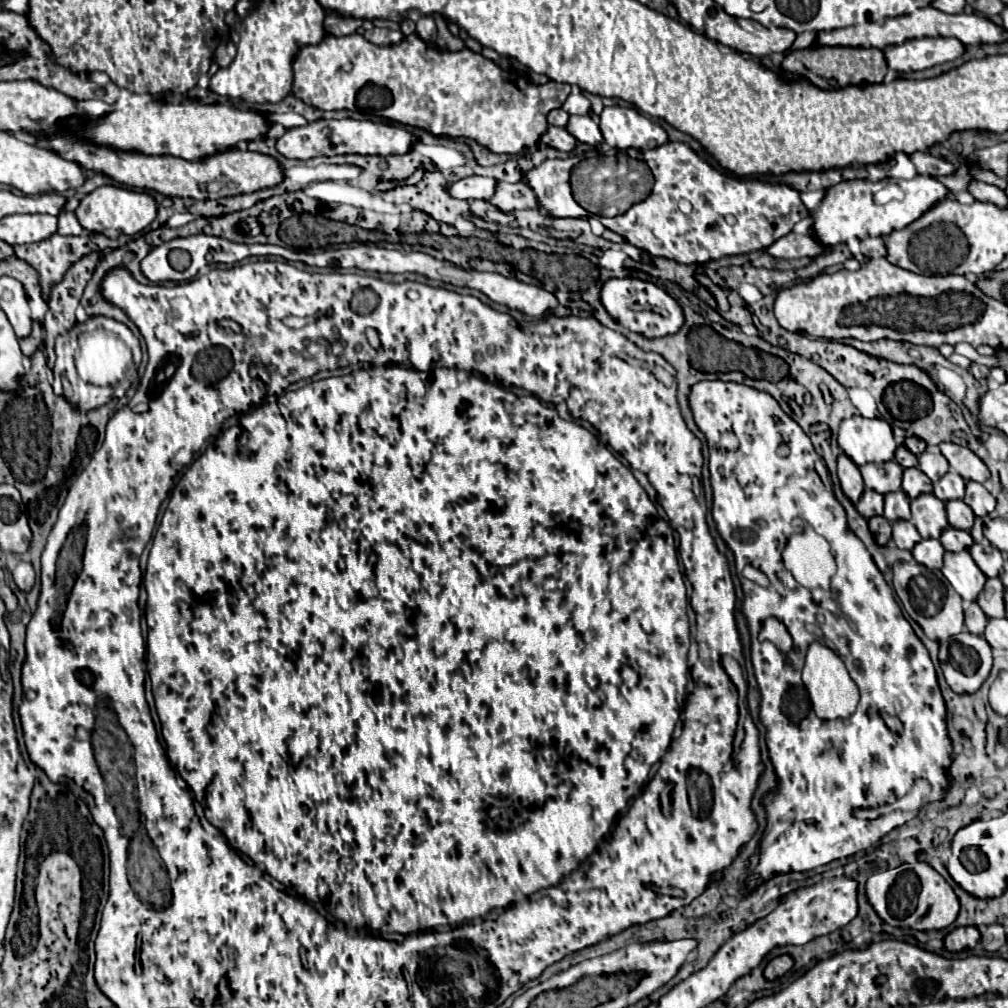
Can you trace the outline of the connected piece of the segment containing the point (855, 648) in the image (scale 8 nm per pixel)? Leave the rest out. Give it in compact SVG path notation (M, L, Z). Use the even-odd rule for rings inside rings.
M695 383L689 393L689 407L693 411L697 427L705 433L707 445L711 447L709 471L713 485L713 519L721 537L733 551L737 573L741 573L746 565L753 565L763 571L771 581L769 587L761 587L747 579L741 581L745 591L743 613L751 629L751 659L761 689L761 721L765 721L765 725L769 723L767 747L779 777L779 791L767 795L763 801L769 825L765 837L759 843L757 855L751 857L753 873L747 879L747 887L753 889L777 873L809 871L835 859L851 857L857 851L863 851L877 843L883 835L903 823L887 819L867 819L863 817L863 811L877 809L903 797L917 777L923 777L931 783L931 801L943 799L949 787L947 769L951 765L951 741L945 723L945 701L937 685L933 661L909 621L903 617L893 597L893 591L873 563L873 557L869 555L861 539L853 531L849 531L843 505L835 499L833 493L827 493L827 489L823 487L813 467L819 455L815 453L811 439L805 435L805 431L779 407L779 403L769 393L757 391L741 383ZM723 431L733 431L739 437L739 451L721 451L717 447L717 435L721 435ZM795 519L805 521L819 535L823 535L829 541L833 557L837 561L837 573L831 579L831 590L817 589L816 597L811 590L799 585L781 563L781 551L787 539L795 531L799 531L795 527ZM819 613L825 617L823 624L817 622L816 616ZM767 617L779 619L789 629L793 637L793 649L789 653L781 653L777 649L767 651L763 643L757 641L761 625ZM814 641L833 648L839 654L858 686L859 705L855 713L843 721L819 721L819 717L811 709L811 701L807 699L801 681L801 669L804 666L807 645ZM855 661L861 663L862 672L855 667ZM881 711L897 715L901 719L905 727L903 735L891 733L891 729L881 719Z

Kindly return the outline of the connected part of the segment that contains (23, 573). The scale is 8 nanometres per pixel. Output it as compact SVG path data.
M19 561L17 567L13 569L13 579L17 583L19 589L23 591L29 591L35 583L35 571L33 571L33 565L31 563L25 563L25 561Z

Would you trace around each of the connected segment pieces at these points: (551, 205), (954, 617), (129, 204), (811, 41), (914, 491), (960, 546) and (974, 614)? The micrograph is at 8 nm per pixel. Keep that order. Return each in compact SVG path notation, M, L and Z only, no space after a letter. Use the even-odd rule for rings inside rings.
M579 157L547 159L539 167L527 173L529 185L539 197L541 207L551 217L589 217L589 213L573 199L571 193L571 169L579 163Z
M899 561L893 565L893 589L903 603L903 609L913 621L921 625L925 635L933 641L947 641L949 637L963 631L963 607L961 597L947 585L947 579L939 573L929 571L927 567L911 561Z
M115 185L97 187L95 191L87 193L81 199L79 207L75 209L75 217L79 219L83 229L87 229L91 233L101 233L111 239L117 239L119 235L135 235L135 233L143 231L155 219L155 215L157 215L157 203L151 195L115 187Z
M811 31L801 33L801 35L797 35L797 39L795 39L791 51L795 51L795 49L807 49L807 47L815 45L815 41L817 41L817 33L811 33Z
M911 467L911 469L903 471L903 491L911 499L915 499L921 493L931 493L933 487L931 487L931 481L925 473L921 473L917 467Z
M947 527L939 541L947 551L963 551L973 545L973 537L969 535L969 531L961 531L961 529L953 529L953 527Z
M973 601L973 603L965 603L965 627L967 631L975 633L975 635L983 635L987 625L987 615L981 611L981 607Z

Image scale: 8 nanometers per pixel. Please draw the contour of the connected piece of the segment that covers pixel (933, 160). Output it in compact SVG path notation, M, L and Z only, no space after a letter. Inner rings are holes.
M917 151L917 153L913 153L909 159L915 163L915 167L917 167L917 171L919 171L921 175L937 177L937 175L953 175L953 173L955 173L955 169L953 169L951 163L939 161L937 157L931 157L929 153Z

